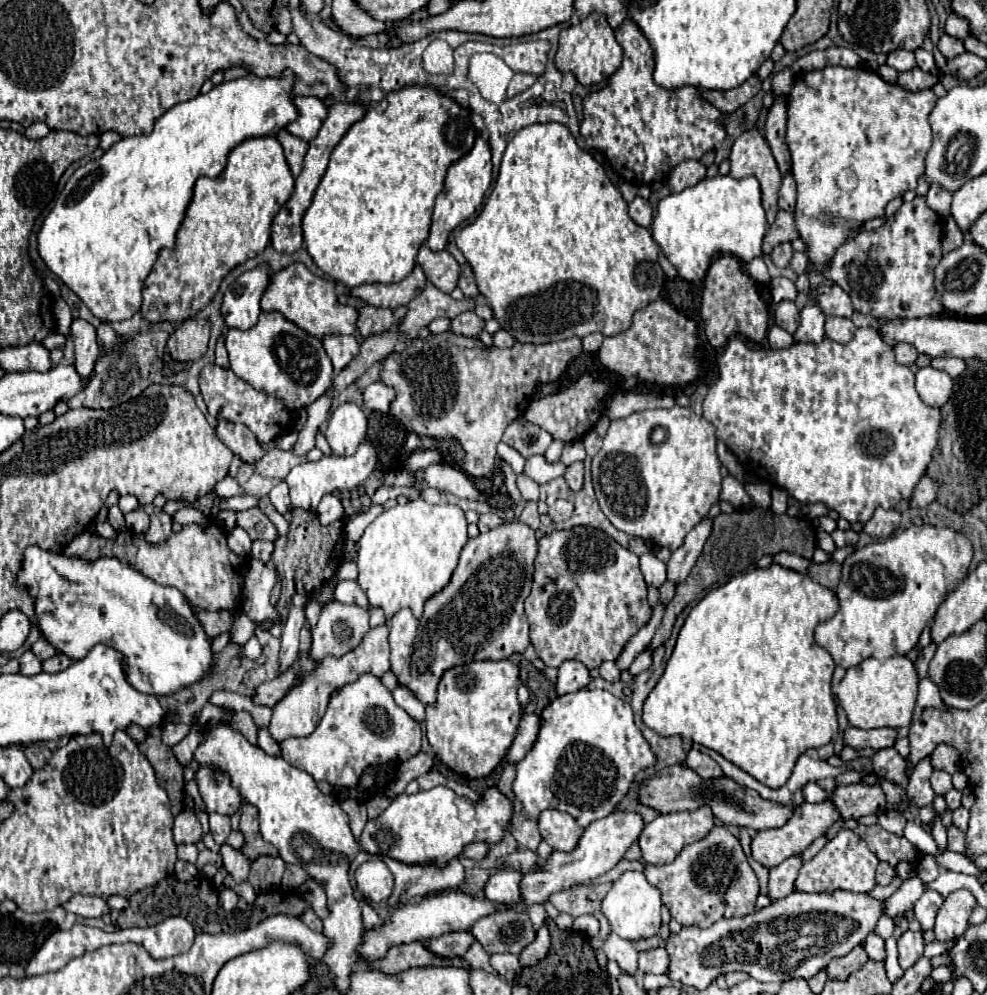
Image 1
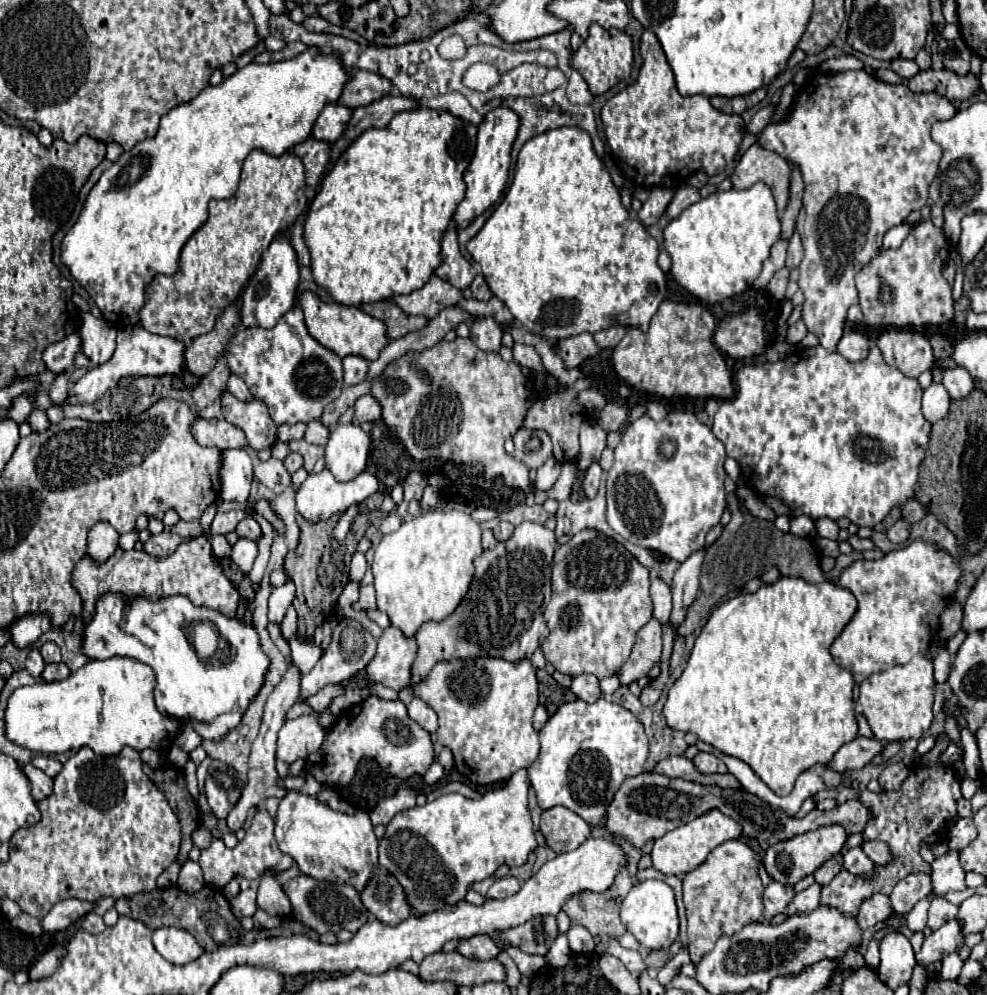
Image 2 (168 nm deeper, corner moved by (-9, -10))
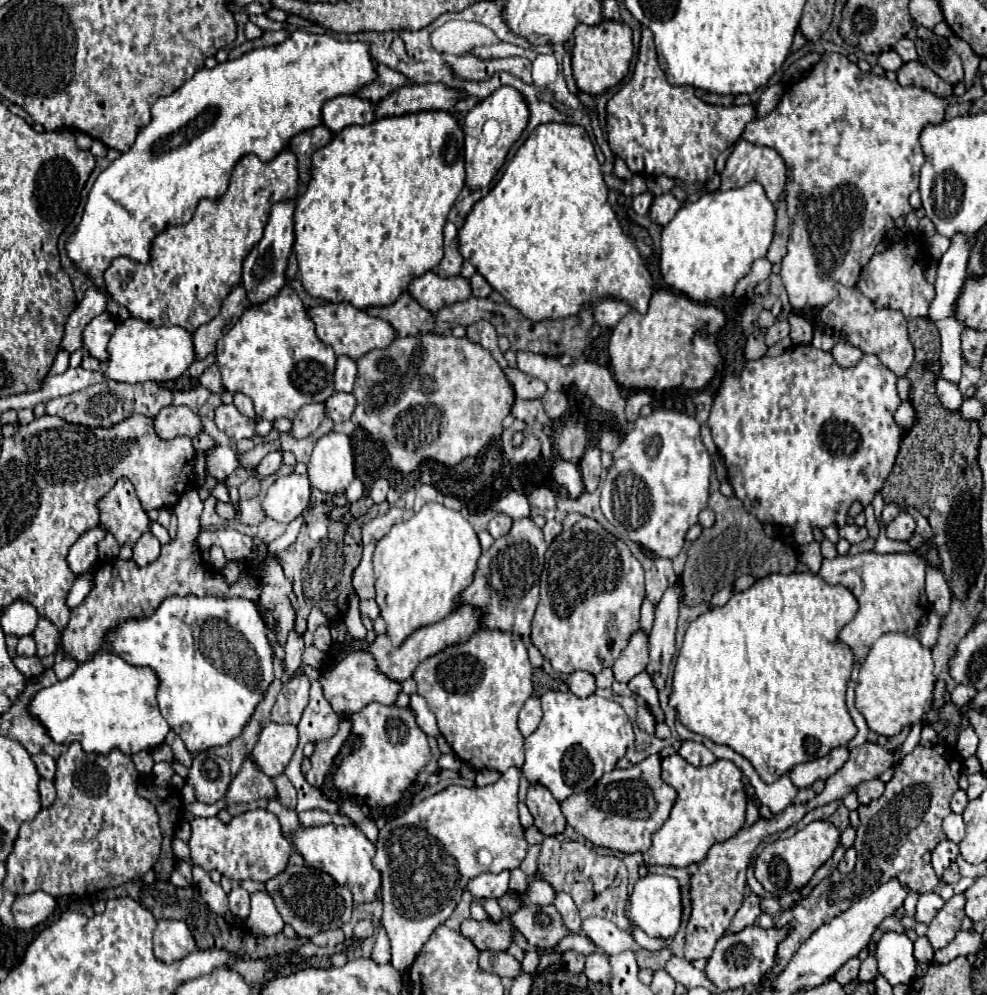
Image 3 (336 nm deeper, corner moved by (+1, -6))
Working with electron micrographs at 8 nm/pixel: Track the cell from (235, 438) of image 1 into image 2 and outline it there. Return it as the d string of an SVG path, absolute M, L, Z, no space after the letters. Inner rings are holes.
M196 417L190 425L192 437L204 447L218 449L246 449L246 437L238 427L226 423L226 419L202 419Z

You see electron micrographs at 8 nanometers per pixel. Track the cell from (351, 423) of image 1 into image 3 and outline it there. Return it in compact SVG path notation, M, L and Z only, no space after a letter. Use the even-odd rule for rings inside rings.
M338 431L322 435L308 461L312 487L330 493L342 493L354 479L354 457L350 437Z

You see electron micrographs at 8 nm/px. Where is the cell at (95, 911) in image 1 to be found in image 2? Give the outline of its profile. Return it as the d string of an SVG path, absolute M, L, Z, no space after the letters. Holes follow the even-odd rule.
M64 899L58 901L42 919L40 925L46 933L54 933L54 931L62 931L66 929L70 923L74 923L76 919L80 919L82 915L86 915L88 911L94 909L94 903L88 901L80 901L80 899Z

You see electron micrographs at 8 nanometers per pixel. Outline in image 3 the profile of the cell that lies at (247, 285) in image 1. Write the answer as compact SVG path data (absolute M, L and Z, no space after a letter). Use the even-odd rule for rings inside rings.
M294 201L276 203L270 211L270 217L268 217L268 223L266 223L266 229L264 229L264 237L244 259L242 287L246 289L248 301L252 305L260 305L260 303L268 301L272 295L278 295L280 289L286 285L288 255L290 255L292 243L294 243L294 217L292 215L294 215Z

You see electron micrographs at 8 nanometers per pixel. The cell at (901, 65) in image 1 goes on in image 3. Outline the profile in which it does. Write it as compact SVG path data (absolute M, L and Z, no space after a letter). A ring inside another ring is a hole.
M886 51L878 57L878 65L884 67L886 71L898 71L902 67L902 63L904 61L900 59L900 55L896 55L896 51Z

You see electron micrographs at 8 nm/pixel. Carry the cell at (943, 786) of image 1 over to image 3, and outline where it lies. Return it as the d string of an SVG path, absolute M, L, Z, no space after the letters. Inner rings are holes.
M918 745L910 755L906 755L896 771L894 777L886 783L886 791L880 799L874 799L868 805L858 805L860 825L856 829L854 849L858 851L858 861L854 873L840 875L832 873L828 879L818 883L808 897L796 903L794 909L786 909L780 915L776 927L790 925L794 931L780 943L778 949L778 963L770 971L768 979L776 977L794 955L794 951L824 923L832 921L836 915L846 911L856 899L870 895L876 887L888 883L890 879L898 879L906 885L906 889L928 893L938 887L938 877L930 863L922 859L926 851L932 851L942 839L946 839L942 831L942 819L952 813L950 797L958 789L962 761L954 749L948 745L934 745L922 747Z

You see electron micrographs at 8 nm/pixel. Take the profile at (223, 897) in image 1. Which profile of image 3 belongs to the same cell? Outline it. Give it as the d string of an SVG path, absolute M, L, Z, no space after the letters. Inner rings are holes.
M234 887L228 895L228 901L230 901L230 911L232 915L236 917L242 917L246 919L248 913L250 913L250 893L242 887Z

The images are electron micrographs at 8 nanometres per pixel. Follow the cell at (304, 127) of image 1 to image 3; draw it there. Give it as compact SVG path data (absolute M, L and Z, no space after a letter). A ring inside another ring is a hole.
M340 95L324 103L322 123L332 131L340 133L350 125L368 125L374 121L374 103L364 101L356 95Z

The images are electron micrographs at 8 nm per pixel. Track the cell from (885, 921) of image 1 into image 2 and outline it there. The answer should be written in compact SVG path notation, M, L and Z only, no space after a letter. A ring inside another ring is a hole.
M870 941L868 951L864 955L866 965L871 969L877 969L880 964L880 953L878 953L878 941Z

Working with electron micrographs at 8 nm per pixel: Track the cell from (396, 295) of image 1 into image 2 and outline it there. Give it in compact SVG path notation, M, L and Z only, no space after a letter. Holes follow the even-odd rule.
M432 275L430 281L422 289L416 289L408 295L400 295L392 301L398 303L398 307L402 307L402 311L406 311L406 315L424 315L424 317L432 319L442 309L458 305L462 299L464 299L464 295L460 289L456 289L448 281Z

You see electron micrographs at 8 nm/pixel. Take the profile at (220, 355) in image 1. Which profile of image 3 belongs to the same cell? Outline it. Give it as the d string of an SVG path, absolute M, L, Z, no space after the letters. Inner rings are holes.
M234 393L234 405L238 407L240 413L244 413L244 415L248 415L248 417L256 417L254 407L252 407L252 399L250 399L248 395L244 395L244 393Z

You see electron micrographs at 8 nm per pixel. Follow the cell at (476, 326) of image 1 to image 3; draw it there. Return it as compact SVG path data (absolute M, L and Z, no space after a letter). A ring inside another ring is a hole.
M478 321L478 323L468 325L468 327L466 327L466 337L468 337L470 341L482 345L484 349L488 349L488 351L492 353L492 357L500 363L502 369L508 367L502 351L498 349L498 333L496 333L496 329L494 329L492 323L488 323L488 321Z

